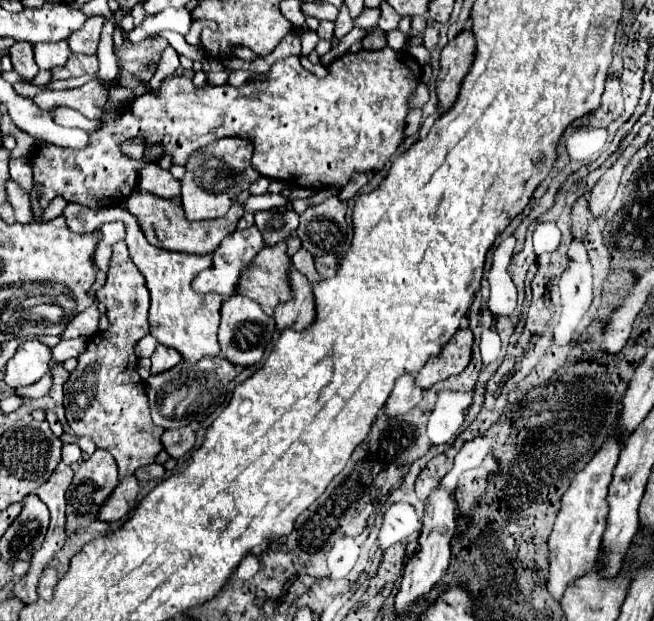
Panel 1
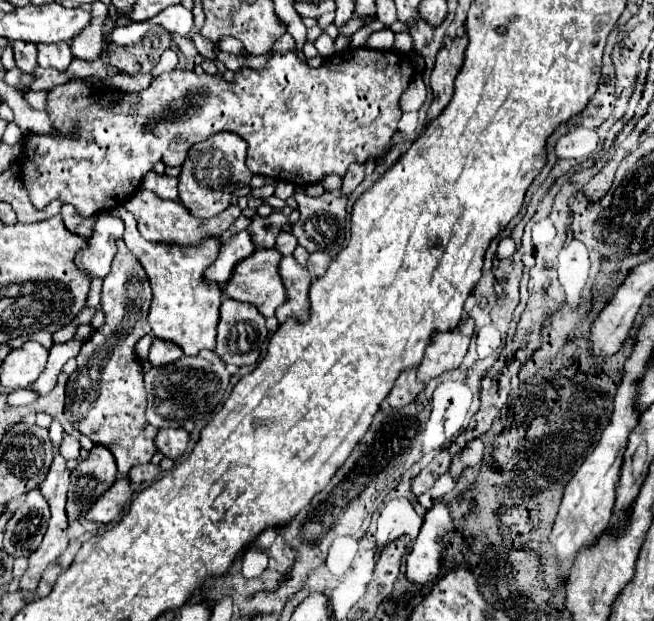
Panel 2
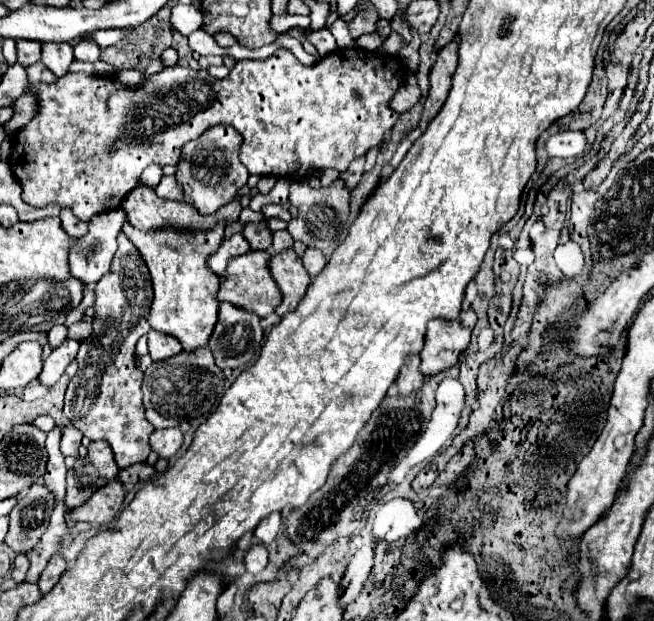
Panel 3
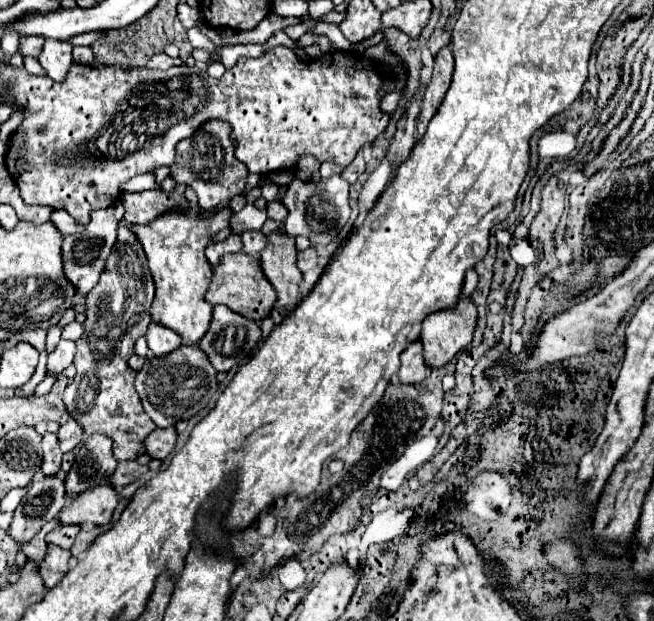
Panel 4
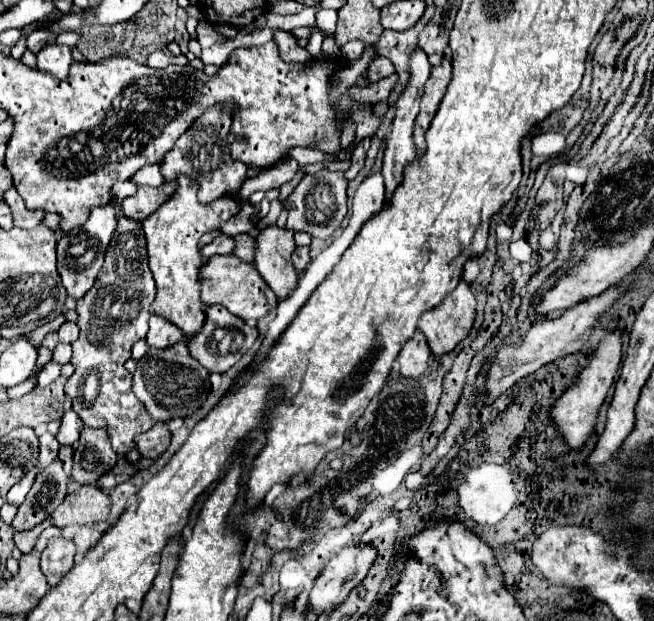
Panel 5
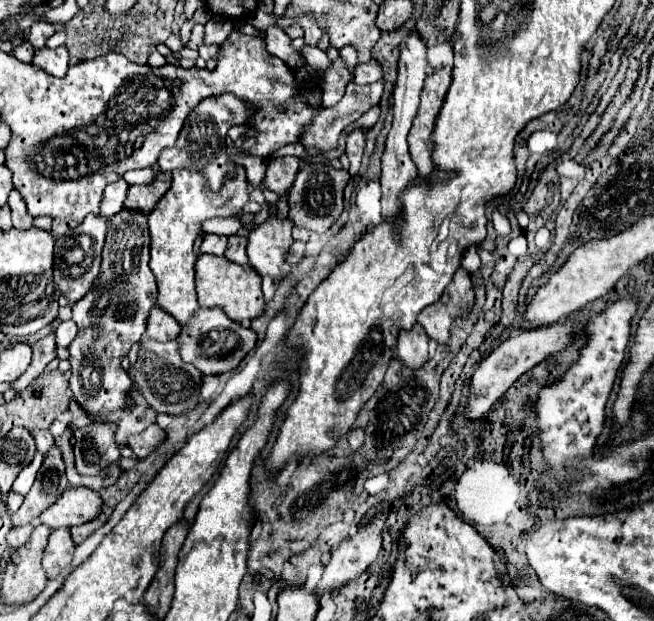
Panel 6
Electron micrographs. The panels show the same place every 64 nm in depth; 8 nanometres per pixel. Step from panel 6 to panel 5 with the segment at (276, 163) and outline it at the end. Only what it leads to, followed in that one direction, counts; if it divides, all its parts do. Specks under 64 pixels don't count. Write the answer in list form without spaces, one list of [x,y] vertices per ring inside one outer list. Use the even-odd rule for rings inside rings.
[[[294,158],[286,160],[286,164],[278,164],[278,168],[266,168],[266,172],[260,172],[256,178],[248,178],[246,184],[238,192],[238,200],[244,204],[252,192],[280,188],[282,184],[290,182],[298,170],[298,162]]]

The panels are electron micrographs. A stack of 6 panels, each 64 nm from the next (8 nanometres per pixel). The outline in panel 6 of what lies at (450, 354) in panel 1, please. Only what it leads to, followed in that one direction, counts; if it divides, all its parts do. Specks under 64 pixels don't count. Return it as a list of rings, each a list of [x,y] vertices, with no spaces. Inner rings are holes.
[[[462,268],[454,274],[450,288],[442,294],[438,304],[424,308],[418,316],[418,324],[424,326],[426,334],[440,346],[450,342],[450,326],[464,314],[468,314],[474,306],[474,290],[468,272]]]

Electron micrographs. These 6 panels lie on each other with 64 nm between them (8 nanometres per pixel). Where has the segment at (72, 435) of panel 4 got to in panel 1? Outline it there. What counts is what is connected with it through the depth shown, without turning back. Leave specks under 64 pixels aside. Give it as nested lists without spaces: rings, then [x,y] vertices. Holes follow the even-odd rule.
[[[70,442],[70,444],[64,444],[62,446],[62,462],[64,464],[74,464],[74,462],[80,462],[80,456],[82,456],[82,450],[76,442]]]

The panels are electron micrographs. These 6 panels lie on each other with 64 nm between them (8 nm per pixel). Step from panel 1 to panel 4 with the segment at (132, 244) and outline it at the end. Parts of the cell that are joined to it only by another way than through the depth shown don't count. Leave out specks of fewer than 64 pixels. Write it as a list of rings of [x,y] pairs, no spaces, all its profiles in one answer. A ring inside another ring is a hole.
[[[186,188],[186,200],[186,212],[168,212],[154,224],[130,226],[130,232],[134,232],[144,248],[156,284],[156,296],[150,308],[152,322],[180,334],[184,346],[196,346],[208,332],[214,310],[214,306],[204,300],[214,274],[204,256],[204,250],[212,242],[212,238],[228,226],[230,212],[226,212],[226,208],[214,210],[214,216],[210,220],[202,220],[198,216],[202,210],[198,208],[198,202],[194,200],[194,192],[190,192],[190,188]],[[56,210],[56,214],[52,216],[52,222],[56,222],[56,228],[64,236],[68,236],[68,234],[80,234],[84,230],[84,226],[78,224],[74,218],[70,218],[66,210]]]

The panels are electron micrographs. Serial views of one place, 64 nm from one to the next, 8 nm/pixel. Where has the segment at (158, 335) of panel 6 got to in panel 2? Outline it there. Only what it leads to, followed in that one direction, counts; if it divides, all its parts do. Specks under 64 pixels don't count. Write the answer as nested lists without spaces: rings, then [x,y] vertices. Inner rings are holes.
[[[154,340],[148,356],[152,366],[164,366],[178,358],[182,358],[182,350],[176,344],[166,344],[166,340]]]

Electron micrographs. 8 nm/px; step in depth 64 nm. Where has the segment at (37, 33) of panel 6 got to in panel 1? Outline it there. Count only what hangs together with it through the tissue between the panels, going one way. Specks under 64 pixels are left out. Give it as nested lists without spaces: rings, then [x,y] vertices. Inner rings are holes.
[[[16,42],[10,48],[10,60],[12,60],[12,66],[20,74],[24,84],[30,84],[34,80],[34,76],[38,74],[38,70],[40,70],[36,60],[34,60],[34,52],[32,52],[32,44],[30,42],[26,42],[26,44]]]

